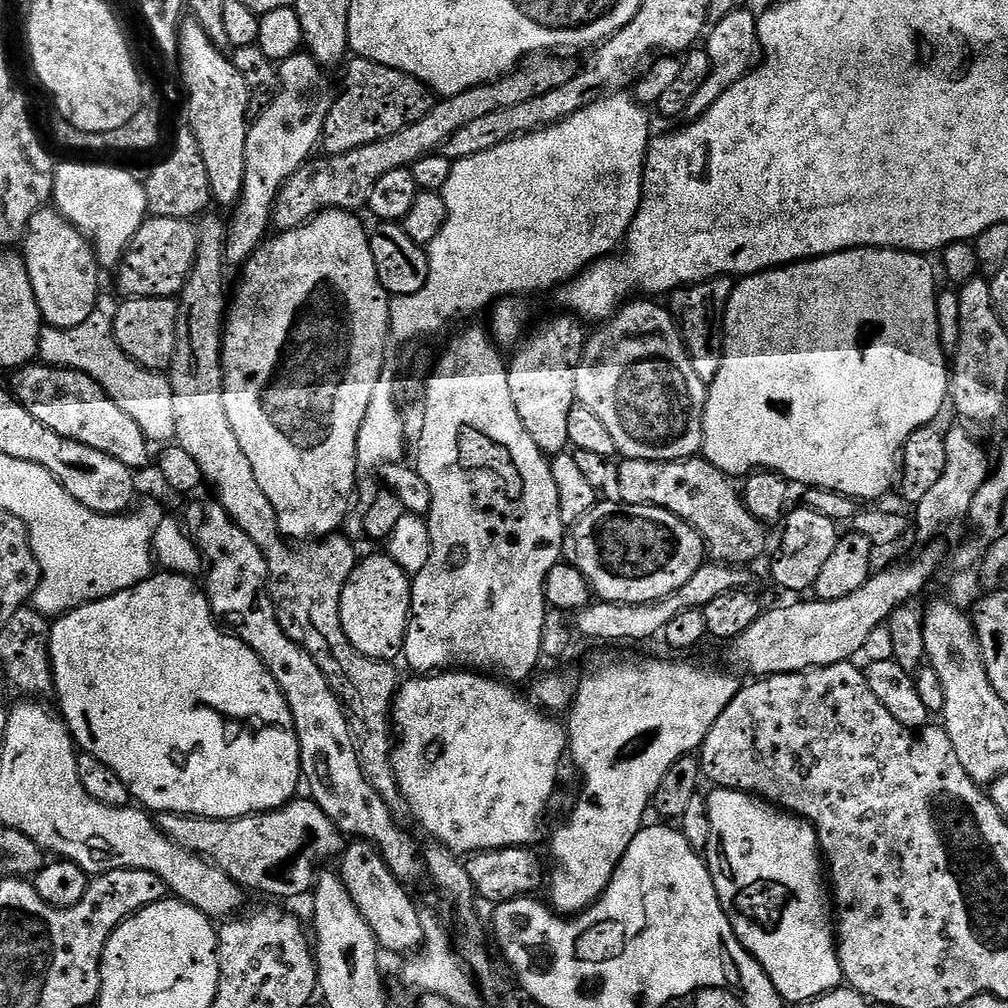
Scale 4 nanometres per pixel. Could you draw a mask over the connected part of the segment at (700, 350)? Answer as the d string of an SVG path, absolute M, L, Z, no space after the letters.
M718 276L715 280L703 280L701 284L690 284L686 288L677 288L671 293L670 311L680 330L680 337L688 348L688 359L694 366L694 374L702 378L707 386L714 382L724 357L722 351L722 329L724 310L732 296L733 281L727 276Z

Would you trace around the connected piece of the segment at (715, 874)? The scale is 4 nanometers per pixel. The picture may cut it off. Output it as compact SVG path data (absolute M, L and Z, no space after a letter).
M717 787L711 791L706 796L712 831L706 849L706 863L718 902L738 942L763 966L781 1001L788 1003L789 1000L800 1006L805 1000L836 991L842 984L840 954L816 829L807 820L747 792Z

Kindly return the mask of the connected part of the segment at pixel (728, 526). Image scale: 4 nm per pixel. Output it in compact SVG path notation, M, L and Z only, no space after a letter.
M703 458L690 460L625 460L621 459L615 465L614 480L606 486L602 492L613 504L629 504L630 506L642 506L649 504L655 508L670 510L678 518L690 525L690 527L704 539L707 555L713 561L733 566L748 566L752 564L764 552L768 544L768 536L765 525L746 510L741 493L731 479L725 476L722 470L718 470Z

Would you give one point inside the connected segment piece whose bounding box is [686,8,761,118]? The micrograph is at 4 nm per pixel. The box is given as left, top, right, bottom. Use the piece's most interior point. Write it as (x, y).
(733, 45)

